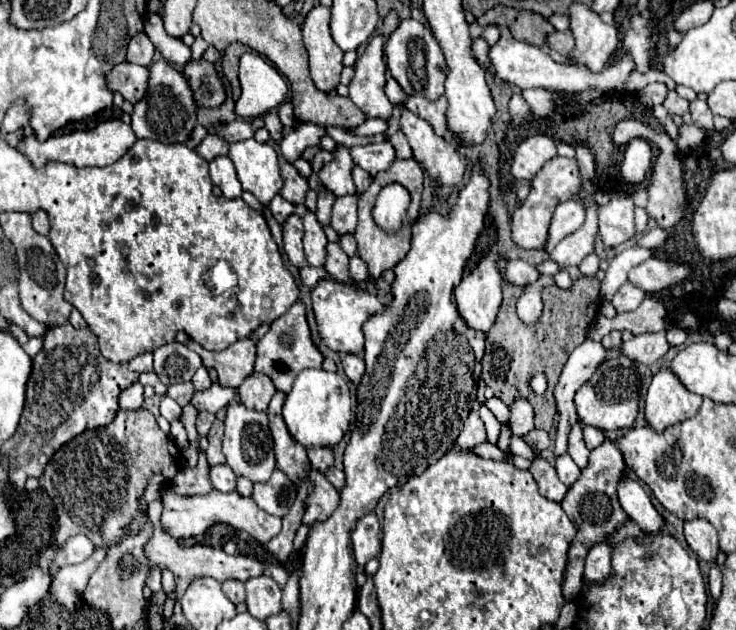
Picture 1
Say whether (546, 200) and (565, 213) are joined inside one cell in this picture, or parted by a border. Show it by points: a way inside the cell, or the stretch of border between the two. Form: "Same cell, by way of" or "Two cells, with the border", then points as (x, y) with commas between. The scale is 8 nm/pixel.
Two cells, with the border (544, 251), (544, 248), (548, 243), (550, 224), (554, 212), (556, 211), (556, 208), (562, 202), (574, 200)

